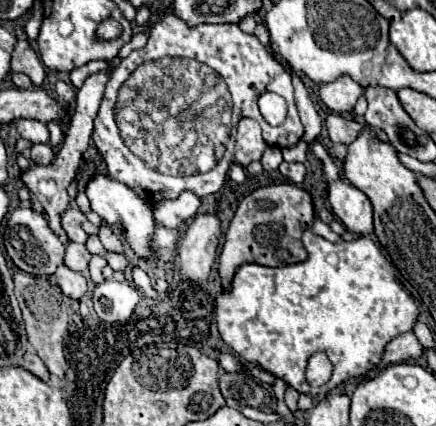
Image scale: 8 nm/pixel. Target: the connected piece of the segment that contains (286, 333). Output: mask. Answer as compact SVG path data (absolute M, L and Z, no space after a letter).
M304 232L304 246L308 250L308 260L288 266L260 266L254 262L242 264L228 290L220 290L216 296L216 322L220 338L246 362L264 368L266 372L282 378L288 386L298 392L316 396L316 388L306 382L306 362L312 352L322 350L330 356L334 364L334 374L330 382L318 388L320 394L336 390L342 382L364 376L368 370L376 368L380 362L380 342L390 342L402 332L412 330L418 318L418 306L410 294L396 282L394 266L386 260L380 248L366 236L354 242L332 244L314 232Z

